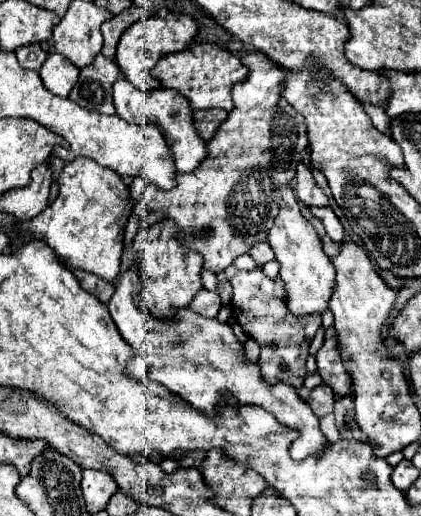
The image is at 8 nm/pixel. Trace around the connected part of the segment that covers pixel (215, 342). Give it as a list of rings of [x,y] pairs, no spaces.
[[[126,269],[120,277],[120,283],[108,301],[110,315],[120,331],[120,335],[136,349],[136,355],[128,361],[126,373],[134,379],[154,379],[166,385],[174,395],[182,397],[196,409],[214,415],[214,407],[220,403],[218,395],[222,391],[230,391],[242,405],[262,405],[270,411],[282,425],[294,427],[300,431],[300,437],[290,445],[290,455],[300,461],[308,455],[320,453],[328,447],[324,433],[320,431],[318,417],[312,413],[308,403],[300,399],[296,389],[286,383],[268,385],[256,363],[244,363],[244,347],[238,343],[228,323],[220,323],[218,319],[202,317],[190,309],[176,311],[176,317],[170,321],[160,321],[150,317],[146,309],[142,309],[134,297],[143,288],[142,279],[137,271]]]

